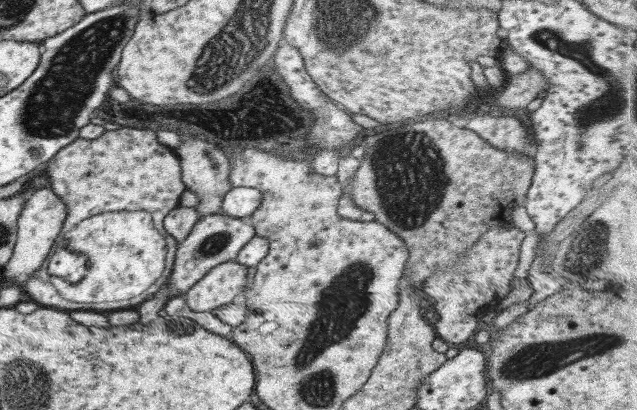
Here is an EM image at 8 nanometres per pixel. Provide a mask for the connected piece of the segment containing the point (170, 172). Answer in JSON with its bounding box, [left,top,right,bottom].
[24,127,187,313]

